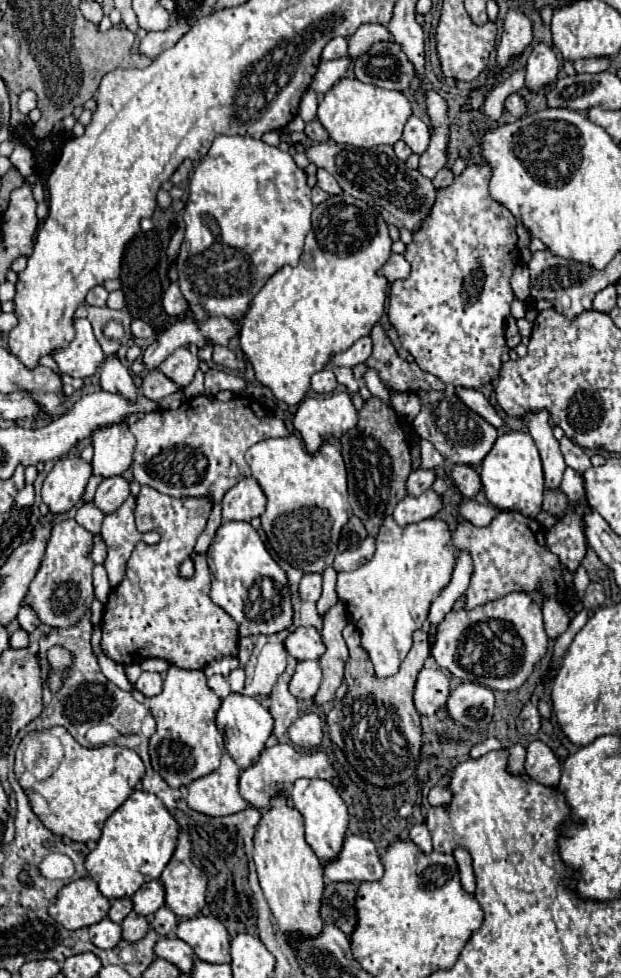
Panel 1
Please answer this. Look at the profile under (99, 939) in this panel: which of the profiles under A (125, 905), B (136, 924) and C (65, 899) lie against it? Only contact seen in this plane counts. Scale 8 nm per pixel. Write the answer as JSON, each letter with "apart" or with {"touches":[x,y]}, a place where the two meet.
{"A":{"touches":[113,921]},"B":{"touches":[121,931]},"C":{"touches":[97,921]}}

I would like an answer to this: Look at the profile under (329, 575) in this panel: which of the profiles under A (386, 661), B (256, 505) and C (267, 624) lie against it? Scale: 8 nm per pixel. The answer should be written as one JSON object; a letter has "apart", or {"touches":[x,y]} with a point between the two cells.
{"A":{"touches":[335,587]},"B":"apart","C":"apart"}

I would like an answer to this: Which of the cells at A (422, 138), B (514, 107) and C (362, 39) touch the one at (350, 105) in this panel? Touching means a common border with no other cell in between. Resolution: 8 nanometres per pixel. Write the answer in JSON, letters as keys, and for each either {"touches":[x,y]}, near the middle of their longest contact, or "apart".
{"A":{"touches":[404,126]},"B":"apart","C":"apart"}

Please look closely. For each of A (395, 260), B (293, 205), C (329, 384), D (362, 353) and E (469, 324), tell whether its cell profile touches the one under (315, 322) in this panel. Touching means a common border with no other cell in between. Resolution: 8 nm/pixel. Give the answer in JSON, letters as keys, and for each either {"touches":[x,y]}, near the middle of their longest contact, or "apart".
{"A":{"touches":[381,266]},"B":{"touches":[283,266]},"C":{"touches":[311,377]},"D":{"touches":[347,348]},"E":{"touches":[386,298]}}

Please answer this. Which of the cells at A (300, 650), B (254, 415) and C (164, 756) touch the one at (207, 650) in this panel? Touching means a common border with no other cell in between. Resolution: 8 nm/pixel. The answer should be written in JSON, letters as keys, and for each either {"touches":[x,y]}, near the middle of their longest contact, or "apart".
{"A":"apart","B":{"touches":[178,498]},"C":{"touches":[185,668]}}

